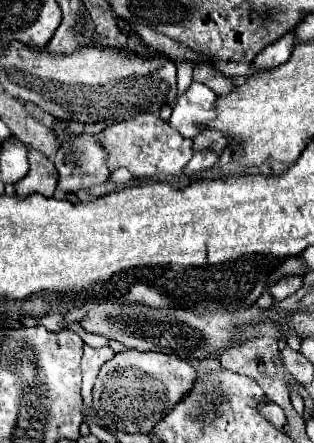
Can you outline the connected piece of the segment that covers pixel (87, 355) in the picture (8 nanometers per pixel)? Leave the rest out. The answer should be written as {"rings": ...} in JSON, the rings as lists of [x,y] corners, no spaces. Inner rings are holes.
{"rings":[[[84,346],[84,356],[82,356],[82,399],[86,408],[92,408],[92,386],[94,378],[104,362],[108,362],[114,356],[114,352],[108,346],[102,348],[90,348]]]}

